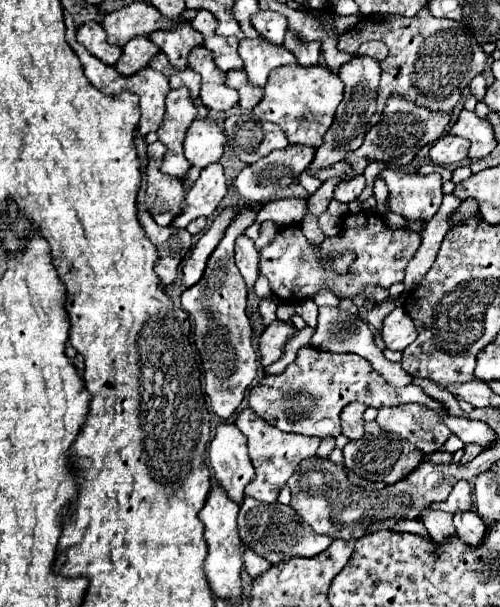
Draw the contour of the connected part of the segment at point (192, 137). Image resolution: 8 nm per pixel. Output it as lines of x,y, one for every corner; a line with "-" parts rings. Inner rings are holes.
204,118
204,120
194,120
194,124
186,130
186,140
184,140
184,156
192,166
206,168
210,162
218,162
222,152
224,152
226,136
222,128

